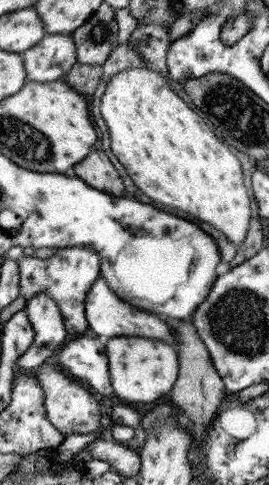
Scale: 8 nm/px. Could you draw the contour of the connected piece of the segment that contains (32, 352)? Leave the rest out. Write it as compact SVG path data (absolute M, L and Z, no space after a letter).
M35 294L26 301L24 309L35 332L35 339L16 364L23 371L31 371L55 356L57 348L67 340L67 332L59 304L53 302L53 298L47 294Z

